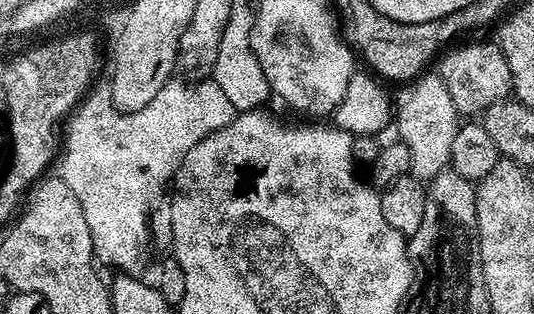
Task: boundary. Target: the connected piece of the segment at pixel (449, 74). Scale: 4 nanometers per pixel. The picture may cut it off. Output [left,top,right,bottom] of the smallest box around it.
[439,40,513,115]

